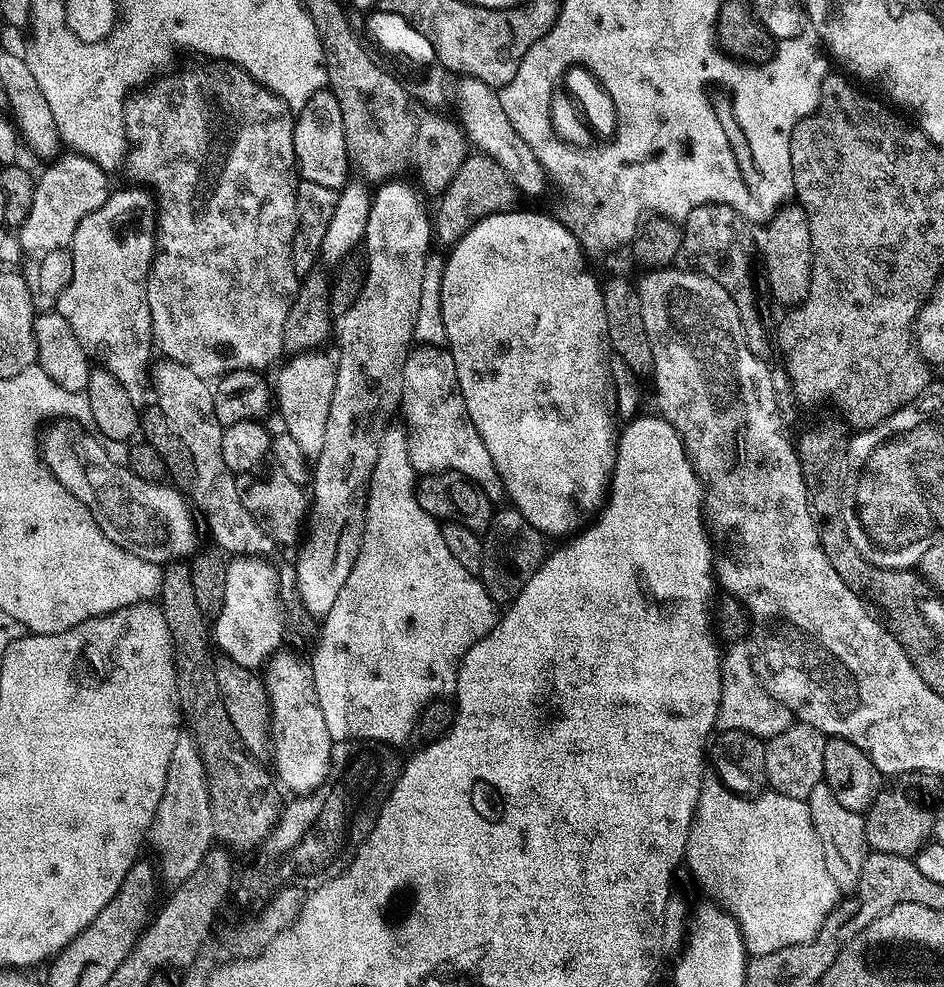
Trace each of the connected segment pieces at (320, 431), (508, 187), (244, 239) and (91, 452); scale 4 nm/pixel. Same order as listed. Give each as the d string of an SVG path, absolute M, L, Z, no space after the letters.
M300 350L288 361L279 365L280 373L274 380L274 404L280 407L284 419L283 431L290 434L302 446L302 452L310 458L322 454L322 442L326 438L326 417L330 415L330 398L334 398L337 357L321 350Z
M474 152L465 157L458 173L448 183L439 200L438 210L434 212L434 234L439 241L441 239L446 242L445 245L450 246L481 217L511 211L517 205L517 200L520 200L520 193L496 160L484 153Z
M216 62L208 67L212 68L196 66L196 84L184 84L180 94L154 94L154 102L146 104L138 104L138 97L134 104L125 100L124 106L130 106L130 110L124 110L124 129L130 145L126 157L127 171L132 171L132 176L136 179L133 181L151 189L158 205L156 254L148 271L148 305L155 347L159 351L161 348L167 359L194 370L194 374L203 380L211 381L226 372L237 372L243 368L265 370L281 359L280 352L285 351L286 318L290 314L296 292L300 289L301 277L296 275L291 258L291 244L296 230L295 190L298 181L292 137L293 113L274 93L261 87L236 65Z
M56 418L51 422L53 424L44 432L44 440L42 432L38 444L42 463L63 488L90 510L94 522L98 522L110 542L158 565L191 557L197 551L196 524L181 489L138 478L123 463L112 460L103 443L96 441L88 433L89 429L75 419Z

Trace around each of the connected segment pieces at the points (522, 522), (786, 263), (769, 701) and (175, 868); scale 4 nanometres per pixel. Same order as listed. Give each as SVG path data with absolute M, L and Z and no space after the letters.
M505 506L504 509L493 511L492 520L482 533L484 545L482 546L482 570L478 573L480 581L490 598L498 606L511 604L514 598L530 582L530 578L540 569L540 563L545 558L546 537L538 531L518 509Z
M788 202L781 205L771 219L759 228L761 229L755 234L754 240L764 260L768 286L783 306L795 306L804 300L810 286L813 244L808 216L799 203Z
M744 642L729 643L723 655L724 689L720 699L716 728L720 732L738 730L746 734L754 734L767 742L770 738L782 734L784 730L790 730L794 717L789 708L782 706L778 698L774 698L764 689L756 673L754 652L751 652L746 645L747 643Z
M182 734L178 742L174 742L174 751L170 753L170 770L166 770L166 790L162 790L162 802L158 802L150 838L154 840L162 860L160 868L163 879L171 882L190 878L190 874L198 870L202 858L206 858L208 851L214 847L216 823L210 810L206 766L202 766L202 754L190 734Z

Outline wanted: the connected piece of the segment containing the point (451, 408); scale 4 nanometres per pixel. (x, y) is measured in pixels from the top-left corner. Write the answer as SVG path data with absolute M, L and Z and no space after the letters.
M425 346L409 352L404 367L402 416L408 419L408 452L416 473L457 472L476 483L492 501L505 499L504 483L494 466L494 458L490 458L490 450L486 450L482 434L478 434L474 422L470 422L451 352L443 347Z

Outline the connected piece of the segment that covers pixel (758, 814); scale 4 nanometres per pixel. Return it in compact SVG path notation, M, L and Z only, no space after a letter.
M712 774L705 775L700 787L684 859L693 878L706 891L713 892L708 894L722 902L723 907L736 917L744 947L752 956L770 954L786 946L798 946L813 940L842 896L842 890L826 871L822 842L818 842L818 834L814 834L807 800L786 798L786 794L771 790L751 798L737 796Z

